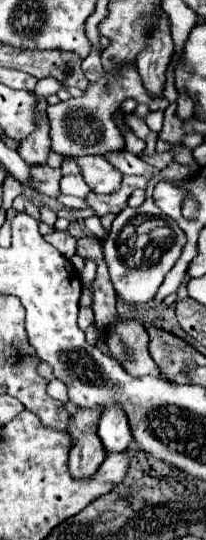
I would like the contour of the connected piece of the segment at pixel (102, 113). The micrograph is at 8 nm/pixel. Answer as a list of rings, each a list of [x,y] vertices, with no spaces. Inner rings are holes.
[[[134,65],[124,67],[122,73],[118,77],[114,77],[112,73],[104,73],[104,77],[98,83],[88,85],[88,89],[84,91],[84,97],[68,99],[54,107],[48,107],[46,113],[50,119],[50,139],[52,139],[50,151],[62,157],[104,155],[108,151],[122,151],[126,143],[124,143],[120,129],[112,121],[112,113],[120,109],[124,99],[132,97],[136,101],[150,101],[150,109],[156,109],[156,111],[164,111],[168,107],[168,101],[164,97],[162,99],[148,97],[146,89],[142,89],[142,81]],[[74,129],[76,129],[76,137],[74,137]]]

